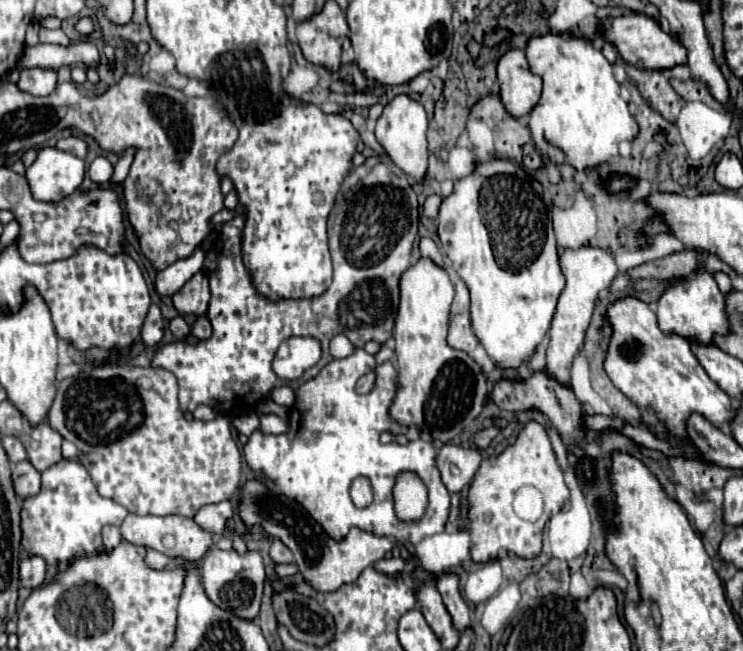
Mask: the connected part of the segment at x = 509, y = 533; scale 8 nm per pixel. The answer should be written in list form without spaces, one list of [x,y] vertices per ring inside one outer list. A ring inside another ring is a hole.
[[[531,420],[523,426],[515,444],[507,446],[499,456],[483,458],[471,482],[467,502],[469,512],[463,530],[471,536],[473,562],[491,562],[509,552],[519,558],[537,558],[541,554],[545,522],[569,502],[569,488],[563,480],[547,430]]]

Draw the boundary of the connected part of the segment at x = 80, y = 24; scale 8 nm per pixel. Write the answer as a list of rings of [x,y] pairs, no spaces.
[[[83,16],[83,18],[77,20],[75,30],[79,30],[83,36],[89,36],[89,34],[95,32],[95,20],[91,16]]]

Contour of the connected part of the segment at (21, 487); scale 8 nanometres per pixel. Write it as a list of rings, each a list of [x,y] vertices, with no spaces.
[[[23,460],[13,466],[13,484],[19,498],[37,496],[41,490],[41,474],[31,466],[29,460]]]

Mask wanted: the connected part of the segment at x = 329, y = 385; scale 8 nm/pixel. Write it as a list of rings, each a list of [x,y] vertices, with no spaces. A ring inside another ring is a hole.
[[[347,356],[343,360],[333,360],[331,364],[327,364],[327,368],[323,368],[319,372],[317,378],[305,382],[299,390],[295,390],[297,402],[289,410],[289,432],[273,436],[273,434],[263,434],[261,430],[255,430],[249,436],[249,442],[245,444],[245,460],[257,476],[265,476],[265,478],[273,480],[287,498],[299,502],[323,526],[323,530],[333,540],[343,540],[343,536],[347,536],[349,528],[357,526],[375,536],[387,536],[401,544],[417,546],[423,538],[445,532],[445,522],[449,516],[449,492],[447,492],[445,484],[441,482],[439,470],[435,468],[435,448],[423,450],[423,446],[399,446],[399,444],[381,444],[379,442],[379,434],[383,430],[391,430],[397,434],[397,432],[403,432],[401,430],[403,424],[395,422],[389,414],[395,394],[399,390],[397,370],[393,368],[391,362],[383,362],[383,364],[375,366],[375,374],[377,374],[377,378],[375,378],[373,390],[369,394],[361,396],[355,392],[357,378],[353,378],[353,374],[351,374],[351,356]],[[403,470],[413,470],[419,474],[419,478],[425,484],[433,484],[433,494],[429,494],[429,506],[427,506],[425,516],[419,522],[411,522],[411,524],[397,520],[395,510],[393,510],[391,486],[393,486],[395,474],[403,472]],[[357,476],[367,476],[371,480],[371,486],[375,492],[373,502],[367,508],[357,508],[349,498],[351,480]]]

